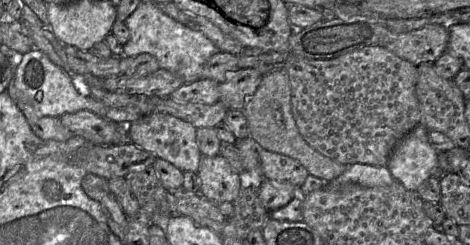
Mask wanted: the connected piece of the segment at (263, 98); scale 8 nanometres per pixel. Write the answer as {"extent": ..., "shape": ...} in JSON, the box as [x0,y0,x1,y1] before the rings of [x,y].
{"extent":[242,69,348,182],"shape":[[[284,69],[265,75],[242,111],[248,122],[250,136],[259,146],[299,161],[310,175],[331,182],[347,169],[348,165],[336,162],[312,148],[301,135],[292,113],[290,80]]]}

